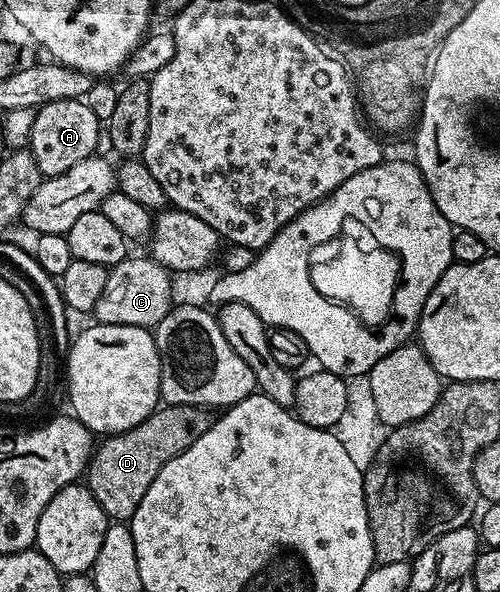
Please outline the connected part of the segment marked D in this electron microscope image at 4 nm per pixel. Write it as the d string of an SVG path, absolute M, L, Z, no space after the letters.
M193 405L160 406L152 415L145 417L141 425L129 429L120 435L108 435L96 446L91 462L85 472L85 486L93 493L97 505L107 514L111 521L129 521L133 513L137 513L137 505L141 505L141 497L149 493L149 485L153 485L153 477L173 461L201 433L211 428L213 415L206 407Z

